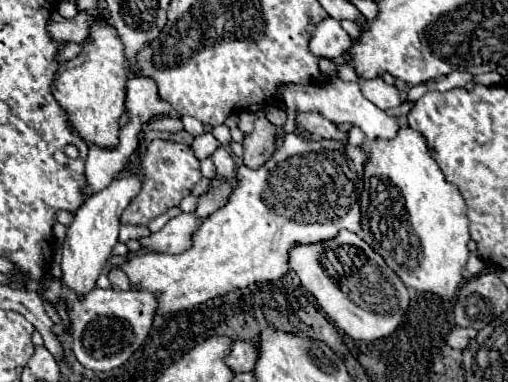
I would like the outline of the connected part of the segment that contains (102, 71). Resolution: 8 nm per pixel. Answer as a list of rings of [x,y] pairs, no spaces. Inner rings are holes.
[[[94,22],[92,36],[82,44],[82,54],[60,64],[52,84],[52,94],[68,114],[70,128],[86,144],[94,144],[106,150],[118,146],[120,116],[124,114],[126,102],[126,80],[128,72],[124,46],[116,36],[116,30],[108,22]]]

